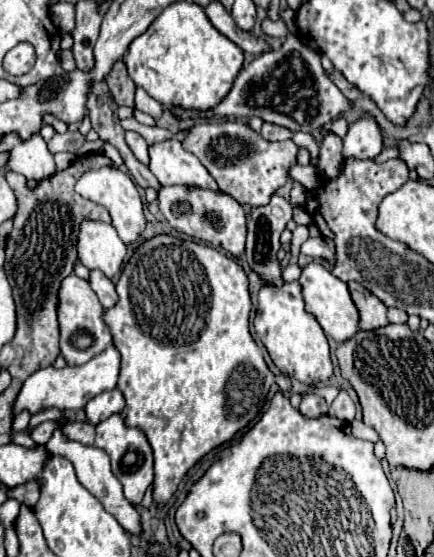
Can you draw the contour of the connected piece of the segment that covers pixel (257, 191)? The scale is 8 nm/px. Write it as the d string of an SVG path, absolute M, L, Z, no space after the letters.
M244 121L194 125L188 129L182 147L200 159L200 163L208 169L208 173L216 179L224 193L232 195L238 203L250 207L262 207L270 203L272 195L282 185L286 185L288 167L296 165L296 155L300 151L300 147L292 139L266 141Z

